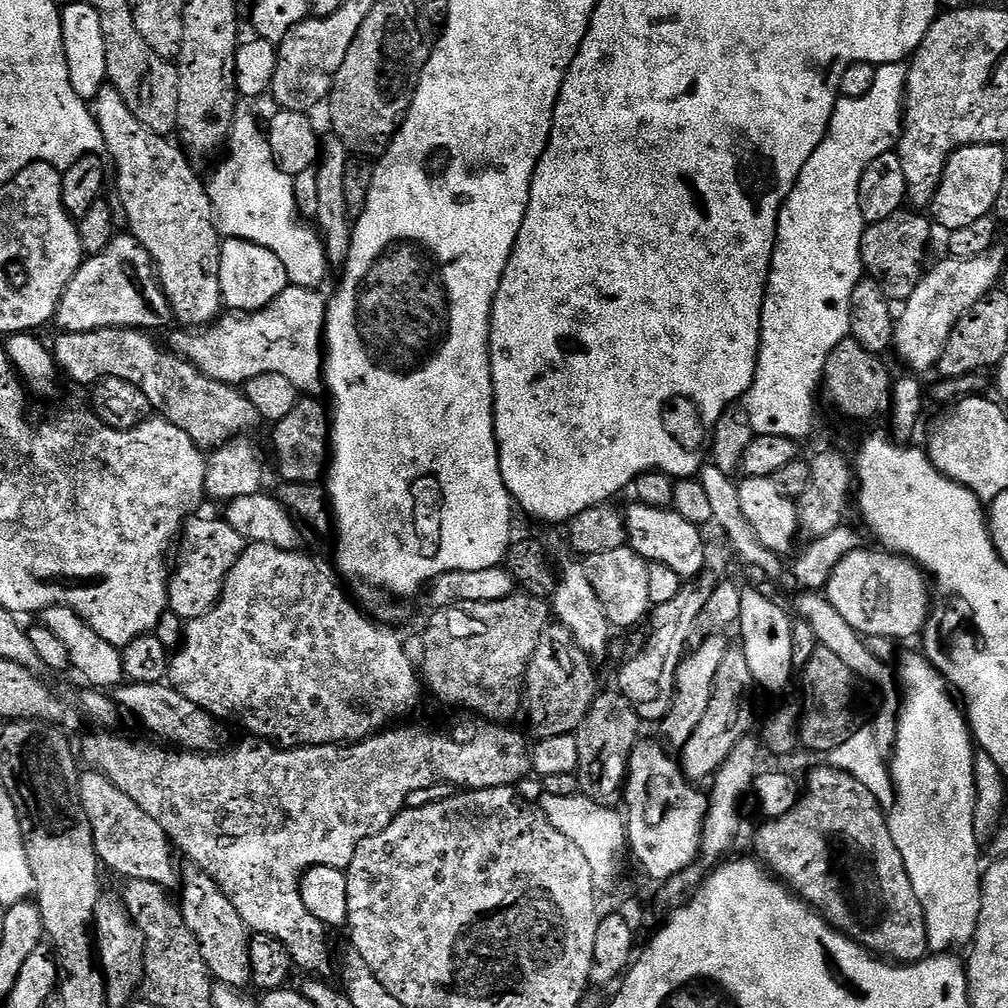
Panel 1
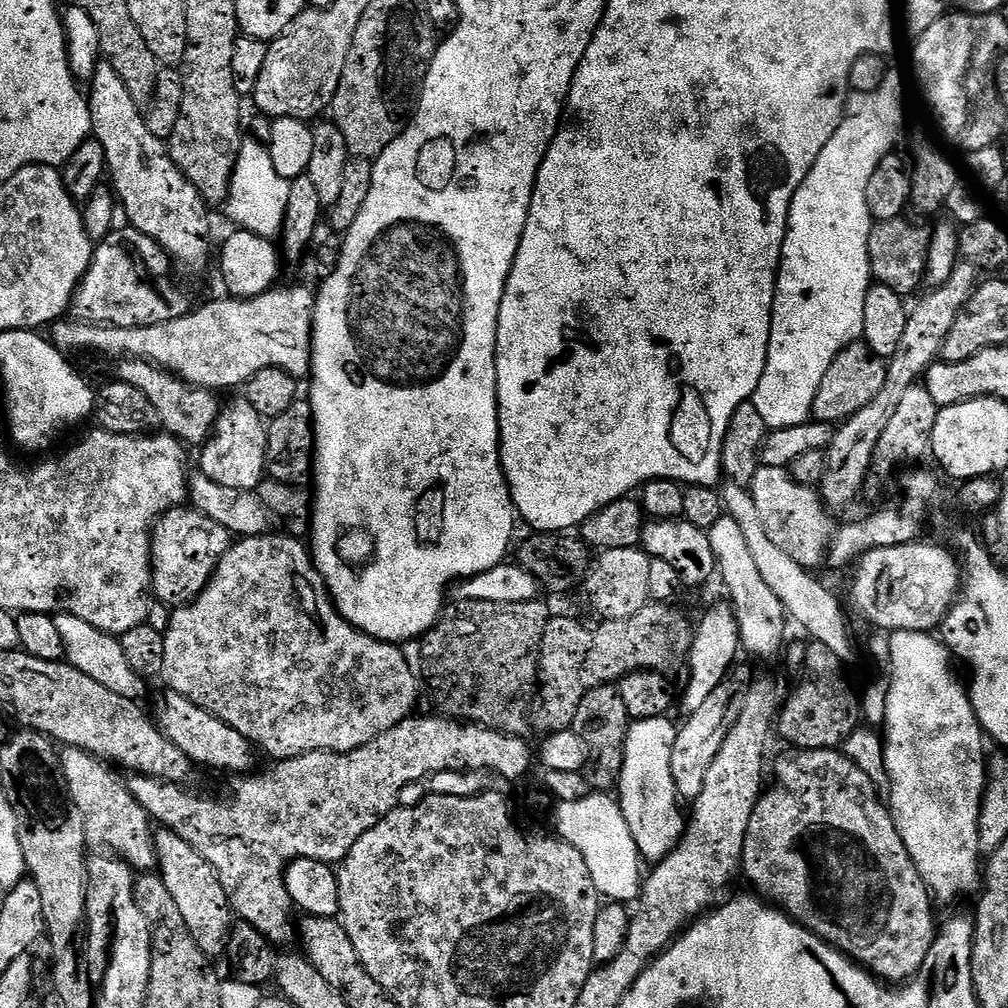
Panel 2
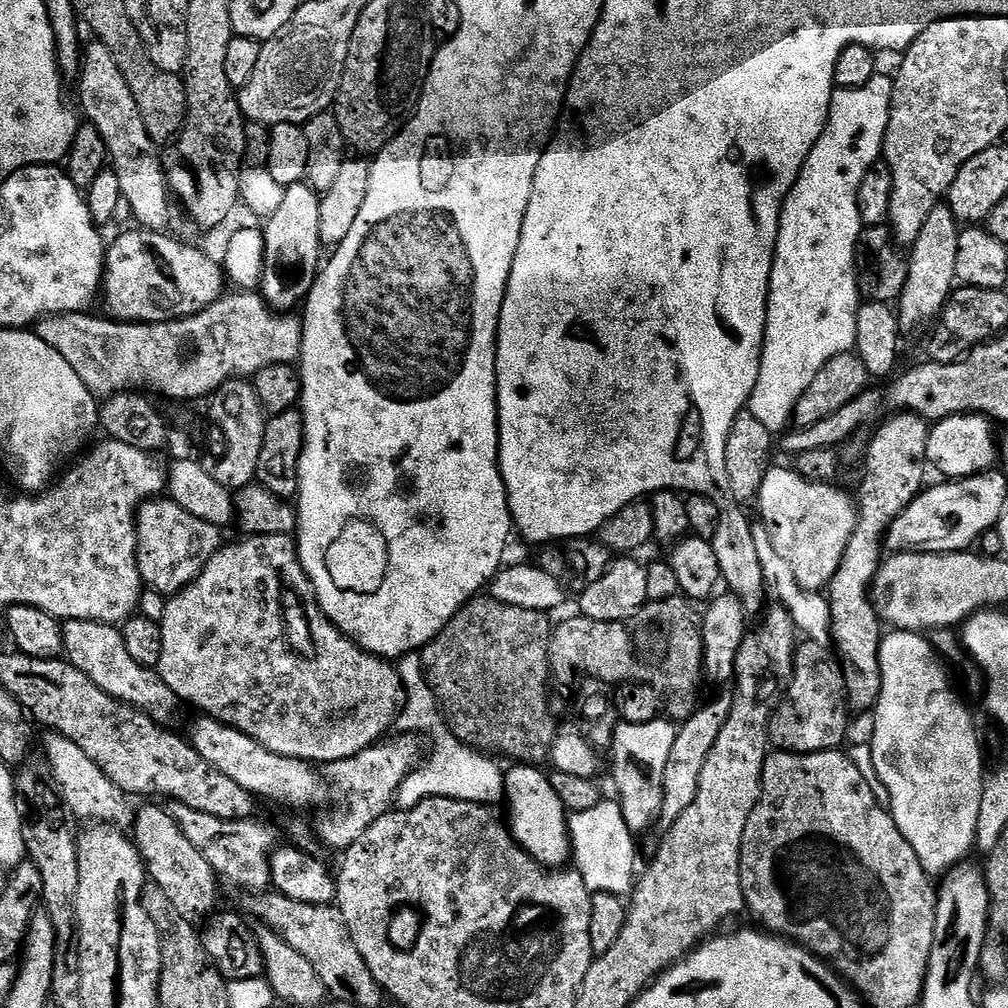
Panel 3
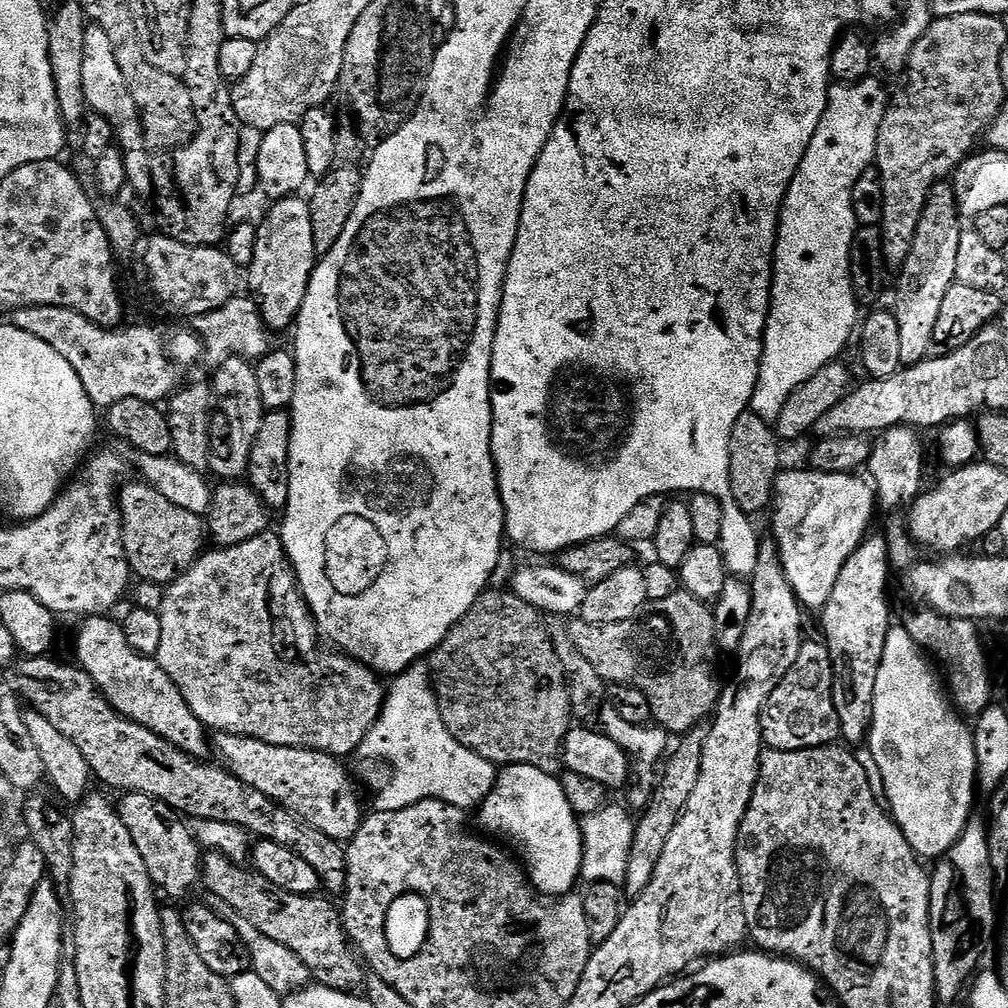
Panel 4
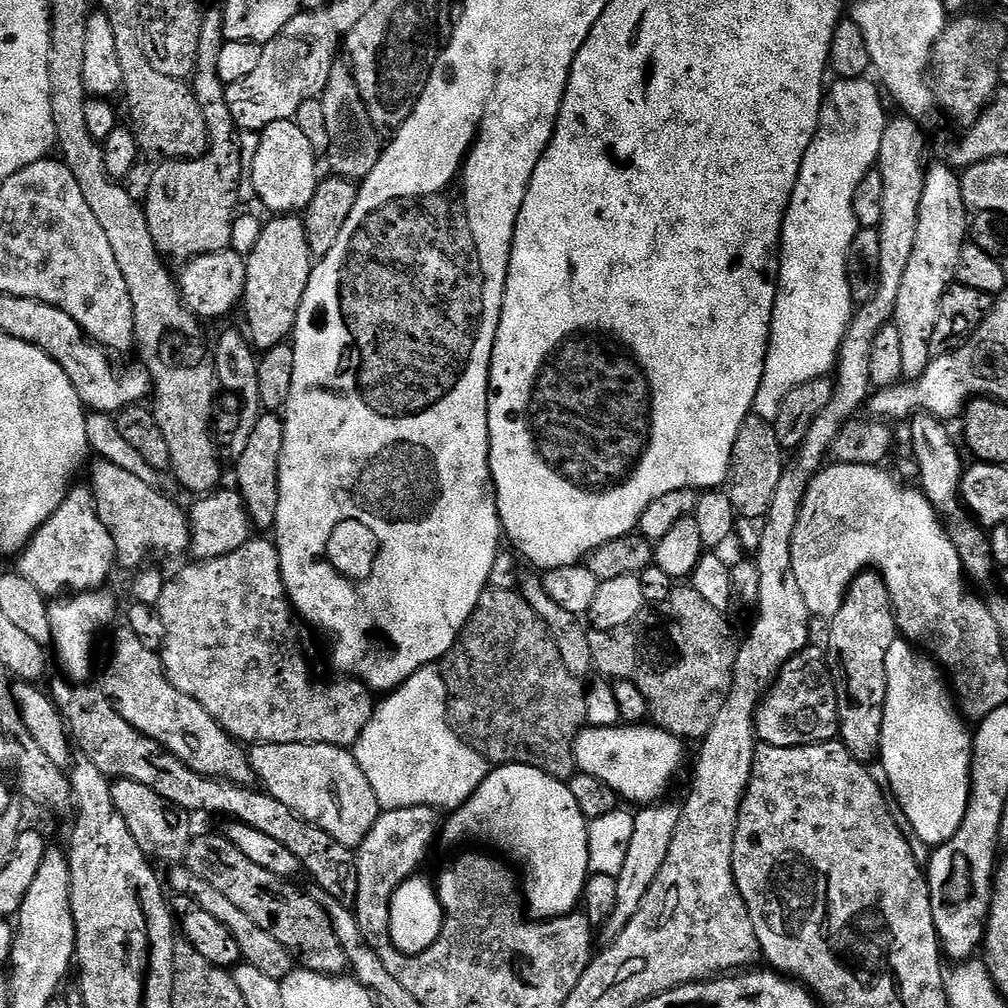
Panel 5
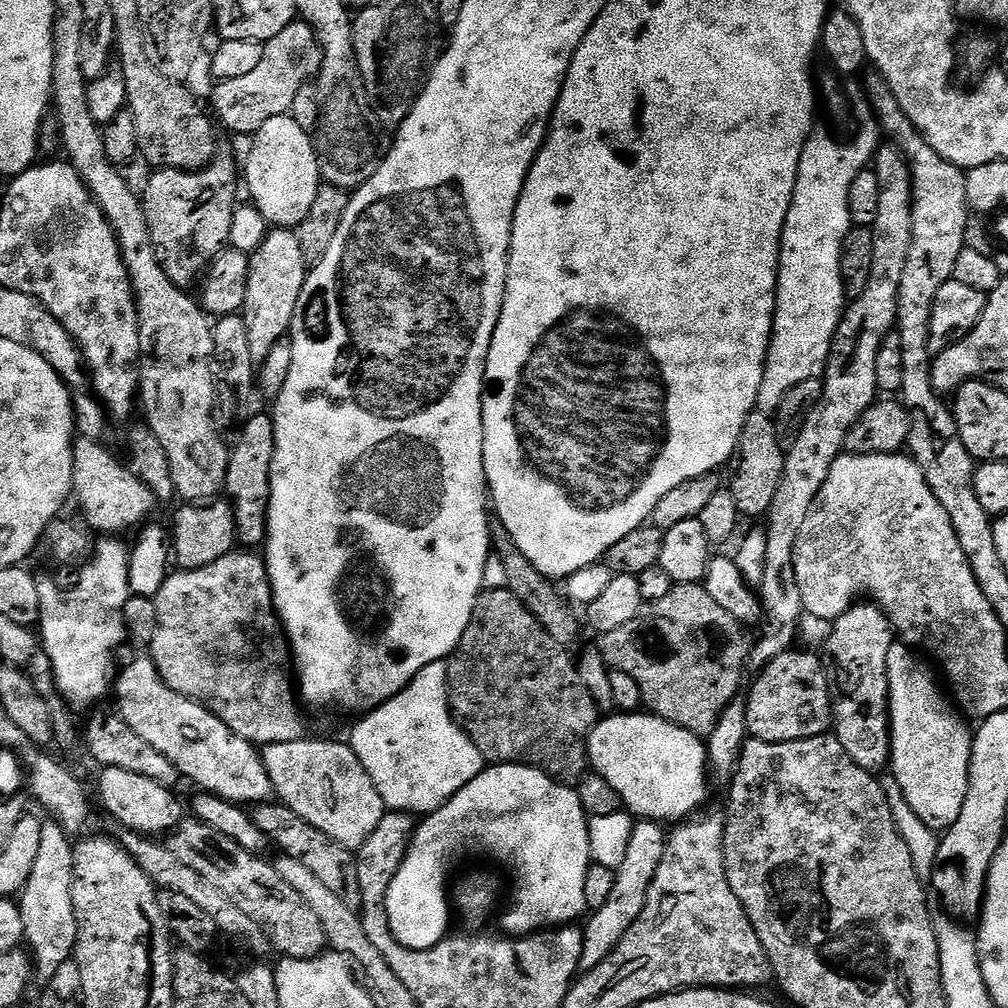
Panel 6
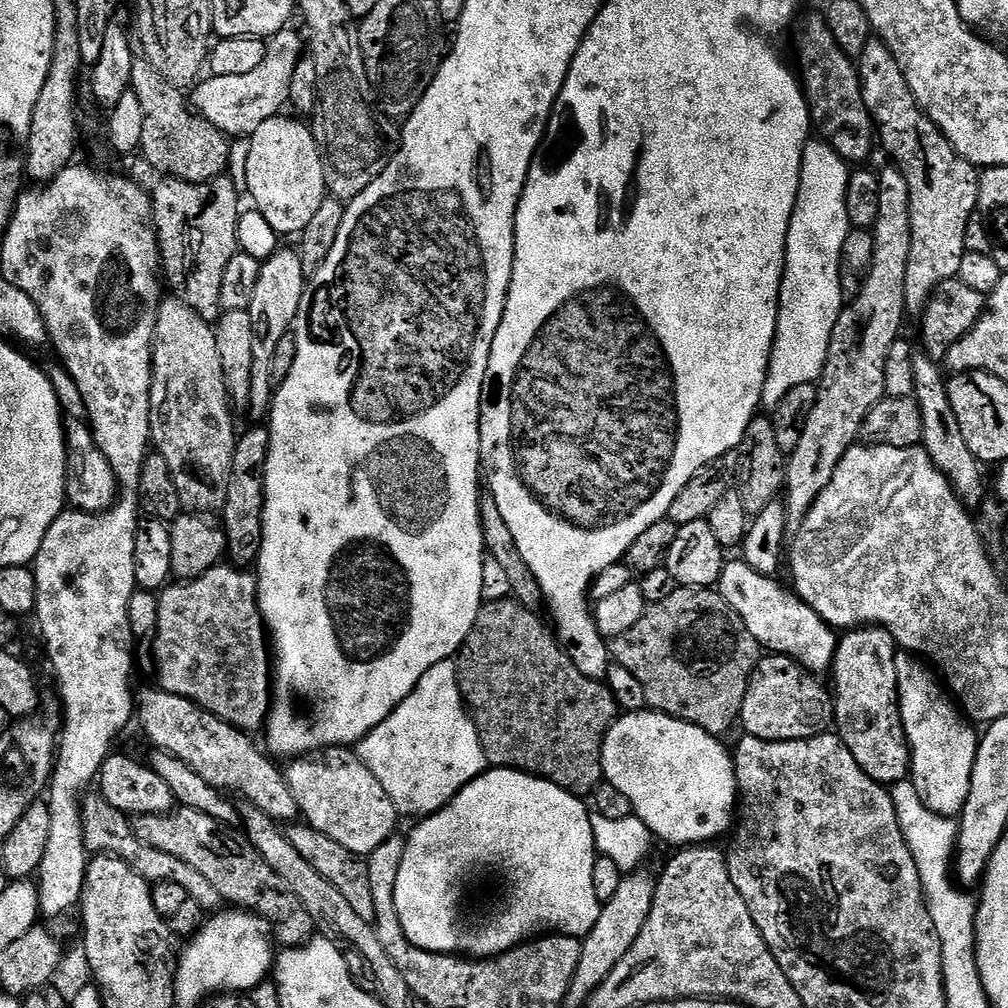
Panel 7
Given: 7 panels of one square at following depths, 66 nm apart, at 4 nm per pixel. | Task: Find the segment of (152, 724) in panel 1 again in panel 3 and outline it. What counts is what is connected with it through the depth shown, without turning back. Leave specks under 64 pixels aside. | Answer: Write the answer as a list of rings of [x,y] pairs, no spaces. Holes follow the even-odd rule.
[[[201,715],[199,719],[190,735],[194,750],[198,750],[210,766],[226,774],[226,778],[238,782],[242,790],[251,792],[257,798],[266,796],[270,800],[285,800],[288,804],[316,804],[324,795],[329,795],[329,785],[315,763],[274,754],[274,750],[266,750],[266,746],[254,742],[254,738],[215,720],[213,716]]]

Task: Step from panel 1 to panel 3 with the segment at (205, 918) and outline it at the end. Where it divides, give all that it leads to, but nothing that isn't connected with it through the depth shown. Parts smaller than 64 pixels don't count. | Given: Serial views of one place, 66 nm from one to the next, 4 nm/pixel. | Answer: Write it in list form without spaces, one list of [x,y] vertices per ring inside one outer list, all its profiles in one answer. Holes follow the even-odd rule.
[[[156,802],[145,804],[148,805],[136,812],[134,843],[144,859],[147,879],[162,886],[162,891],[168,895],[170,903],[178,910],[178,914],[182,914],[182,918],[193,922],[203,921],[217,911],[221,881],[194,842],[182,834],[171,811],[167,807],[159,808]]]

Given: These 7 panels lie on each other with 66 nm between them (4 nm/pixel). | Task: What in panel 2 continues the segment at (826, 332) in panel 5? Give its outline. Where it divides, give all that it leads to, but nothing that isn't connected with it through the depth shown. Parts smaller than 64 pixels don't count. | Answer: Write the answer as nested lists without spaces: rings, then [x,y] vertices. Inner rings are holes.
[[[888,74],[872,93],[852,99],[848,108],[846,104],[843,109],[830,142],[822,146],[822,154],[818,154],[788,207],[788,227],[784,229],[780,263],[776,269],[776,295],[772,297],[768,357],[756,393],[750,401],[768,430],[809,423],[814,394],[818,392],[818,385],[830,368],[830,362],[834,362],[842,349],[857,343],[860,336],[864,294],[870,287],[870,217],[865,198],[866,182],[870,182],[870,174],[878,170],[878,162],[895,149],[892,147],[896,144],[896,134],[899,130],[901,133],[900,84],[892,74]]]

